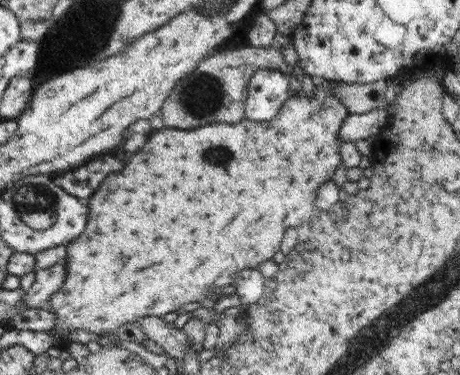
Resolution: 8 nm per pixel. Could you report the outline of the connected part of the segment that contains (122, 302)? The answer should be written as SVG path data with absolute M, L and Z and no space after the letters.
M332 81L317 84L314 95L307 97L302 93L294 91L293 95L283 104L278 115L268 123L254 123L254 121L240 121L240 123L214 123L206 127L197 127L191 130L164 127L162 131L154 131L148 139L148 143L136 151L132 157L128 157L126 167L120 173L112 173L104 179L104 183L98 187L98 191L90 199L90 221L86 225L86 231L68 243L68 251L65 257L68 261L68 277L66 283L56 291L42 309L54 312L58 319L55 320L54 330L58 332L69 332L70 330L86 330L96 335L108 335L114 333L121 325L126 323L136 325L137 321L146 317L162 318L167 313L177 312L186 304L196 305L204 298L210 289L226 287L232 283L232 279L238 271L250 267L256 269L262 261L272 259L274 253L280 249L280 243L284 239L284 231L288 227L300 225L300 221L308 219L314 211L314 201L318 195L318 189L322 183L330 181L334 177L334 171L342 163L340 145L342 140L338 136L340 127L350 112L340 99L335 97L335 91L330 86Z

